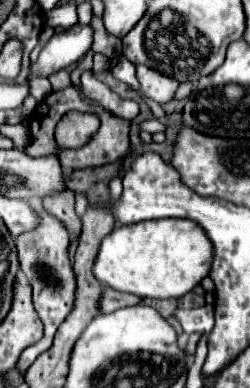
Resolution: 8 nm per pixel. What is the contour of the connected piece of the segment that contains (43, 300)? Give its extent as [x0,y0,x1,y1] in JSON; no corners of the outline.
[16,210,76,372]

